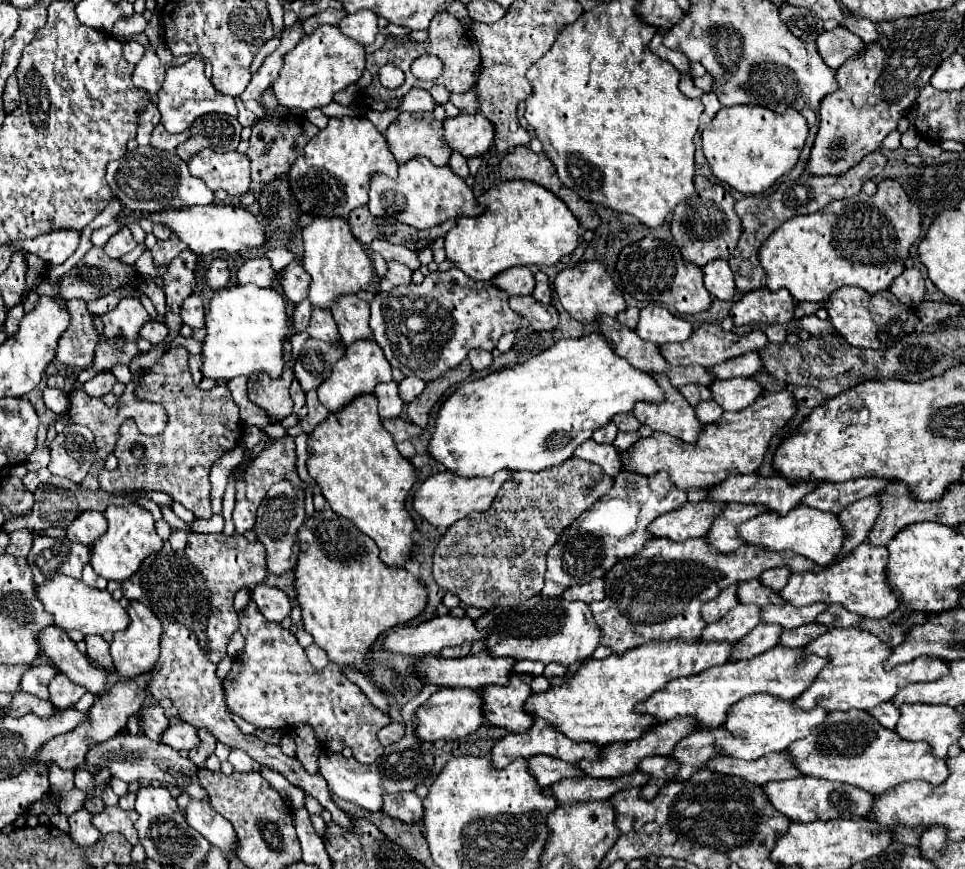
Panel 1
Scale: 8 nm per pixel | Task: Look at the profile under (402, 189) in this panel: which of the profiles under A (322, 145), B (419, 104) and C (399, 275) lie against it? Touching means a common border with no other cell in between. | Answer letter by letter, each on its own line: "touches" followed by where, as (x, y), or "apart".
A: touches (381, 173)
B: apart
C: apart

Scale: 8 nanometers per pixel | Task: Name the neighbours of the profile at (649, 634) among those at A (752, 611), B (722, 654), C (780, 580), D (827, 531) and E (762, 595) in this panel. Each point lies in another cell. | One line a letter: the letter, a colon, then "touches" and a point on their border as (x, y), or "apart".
A: touches (703, 630)
B: touches (658, 640)
C: touches (776, 567)
D: touches (786, 550)
E: touches (750, 579)

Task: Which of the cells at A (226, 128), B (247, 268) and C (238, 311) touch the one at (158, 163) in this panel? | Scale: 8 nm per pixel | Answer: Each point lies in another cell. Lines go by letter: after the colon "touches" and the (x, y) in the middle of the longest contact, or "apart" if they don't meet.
A: touches (180, 157)
B: apart
C: apart

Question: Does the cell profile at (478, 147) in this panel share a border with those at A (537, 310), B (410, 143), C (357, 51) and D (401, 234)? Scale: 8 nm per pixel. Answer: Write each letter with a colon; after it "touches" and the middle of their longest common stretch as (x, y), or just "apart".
A: apart
B: touches (444, 137)
C: apart
D: apart

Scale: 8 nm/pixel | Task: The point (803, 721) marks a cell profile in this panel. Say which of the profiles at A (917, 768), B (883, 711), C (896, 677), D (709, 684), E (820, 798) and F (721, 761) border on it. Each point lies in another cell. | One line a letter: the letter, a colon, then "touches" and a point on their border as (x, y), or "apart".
A: touches (810, 733)
B: apart
C: touches (811, 707)
D: touches (755, 694)
E: apart
F: touches (752, 759)

